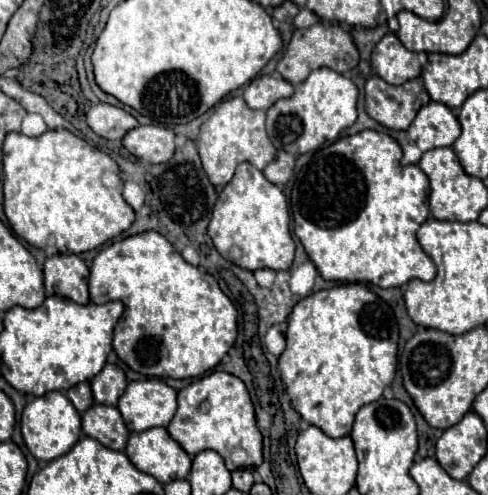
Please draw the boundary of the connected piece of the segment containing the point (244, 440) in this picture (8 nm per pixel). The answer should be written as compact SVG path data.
M210 372L182 388L178 392L178 410L166 430L190 456L202 450L218 452L224 458L228 470L240 468L230 458L236 446L246 452L246 462L242 466L254 468L262 464L262 434L256 428L256 416L250 394L244 382L228 372Z

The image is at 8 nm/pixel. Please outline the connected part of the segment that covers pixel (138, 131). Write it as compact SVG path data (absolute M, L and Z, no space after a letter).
M150 124L150 126L132 128L122 138L122 144L138 160L150 164L162 164L174 156L174 138L176 138L174 130Z

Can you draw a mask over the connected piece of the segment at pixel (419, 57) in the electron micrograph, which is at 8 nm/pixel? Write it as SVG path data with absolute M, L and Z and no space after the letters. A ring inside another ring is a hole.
M388 32L376 44L370 62L372 70L382 80L398 86L420 76L422 66L426 64L426 52L416 52L416 66L414 66L414 52L406 50L394 32Z

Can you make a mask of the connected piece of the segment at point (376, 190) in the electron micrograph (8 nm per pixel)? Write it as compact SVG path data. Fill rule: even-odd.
M362 130L354 136L340 138L334 144L330 144L326 148L320 148L318 152L312 154L310 162L304 168L298 170L294 186L292 186L292 196L290 196L294 234L302 242L306 254L316 264L316 268L318 268L318 272L324 280L330 280L330 282L364 282L364 284L372 284L372 286L380 286L380 288L396 288L396 286L402 286L402 284L406 284L408 280L414 280L414 278L420 278L420 280L428 282L436 276L436 266L434 266L432 258L420 248L420 244L416 240L416 232L418 232L420 224L426 222L428 216L430 216L428 192L430 192L428 176L418 166L414 166L414 164L400 166L400 146L398 146L396 140L392 140L388 134L382 134L382 132L376 132L376 130Z

